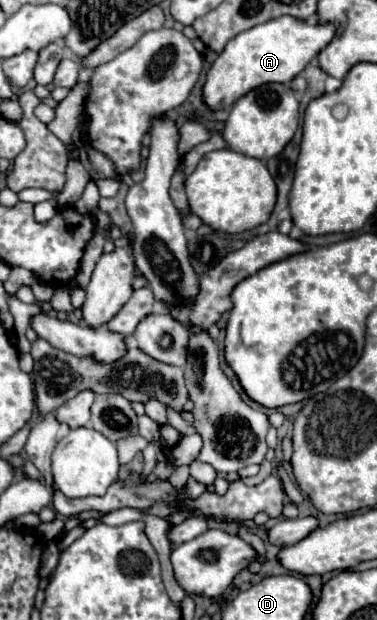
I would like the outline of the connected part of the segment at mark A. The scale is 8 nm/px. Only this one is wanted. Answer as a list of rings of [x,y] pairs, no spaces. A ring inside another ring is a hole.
[[[276,17],[272,21],[260,23],[244,33],[238,33],[228,41],[226,49],[212,63],[206,83],[204,83],[204,101],[212,109],[222,109],[238,101],[244,93],[264,85],[264,83],[288,83],[332,41],[336,35],[336,23],[316,23],[300,21],[296,17]]]

